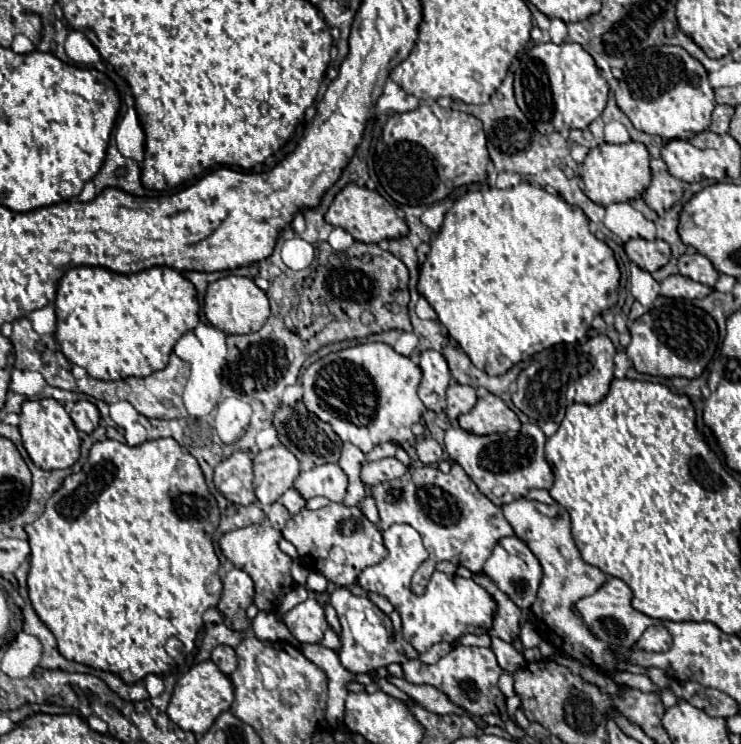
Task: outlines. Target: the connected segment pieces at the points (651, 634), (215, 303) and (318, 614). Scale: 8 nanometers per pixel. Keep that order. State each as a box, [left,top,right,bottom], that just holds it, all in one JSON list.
[[635,625,671,651],[203,275,269,335],[285,597,327,643]]

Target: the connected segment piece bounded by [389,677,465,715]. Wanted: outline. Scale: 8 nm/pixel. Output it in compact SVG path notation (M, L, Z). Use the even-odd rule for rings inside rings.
M391 677L389 679L391 683L395 683L403 693L407 693L415 703L423 705L427 711L431 713L437 713L437 715L463 715L465 709L455 705L445 693L437 691L435 687L429 687L429 685L413 685L405 679L395 679Z

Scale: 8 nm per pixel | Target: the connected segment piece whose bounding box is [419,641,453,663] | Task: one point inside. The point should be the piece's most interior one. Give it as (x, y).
(438, 650)

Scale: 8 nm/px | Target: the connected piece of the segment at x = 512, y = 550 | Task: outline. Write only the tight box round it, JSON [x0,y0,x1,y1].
[483,535,543,609]

